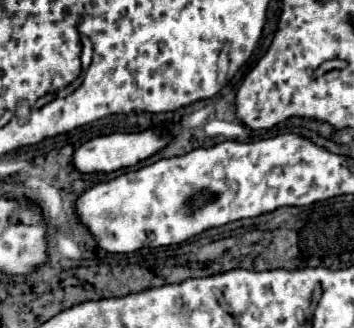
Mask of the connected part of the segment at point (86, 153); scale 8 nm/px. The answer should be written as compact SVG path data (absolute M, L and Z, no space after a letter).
M145 130L145 132L137 132L137 134L109 134L109 136L99 136L93 138L85 144L81 144L75 154L73 154L73 166L83 172L83 174L91 174L91 172L113 172L119 168L129 168L135 166L137 162L153 156L155 152L159 152L165 144L169 142L169 136L159 134L157 130Z

